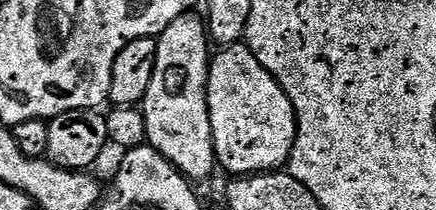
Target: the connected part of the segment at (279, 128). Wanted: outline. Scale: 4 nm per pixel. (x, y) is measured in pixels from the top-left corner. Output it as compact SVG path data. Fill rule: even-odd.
M233 45L217 52L211 56L208 69L208 112L217 164L221 168L224 166L232 177L258 175L283 168L291 160L292 147L296 143L296 110L290 97L248 46Z

